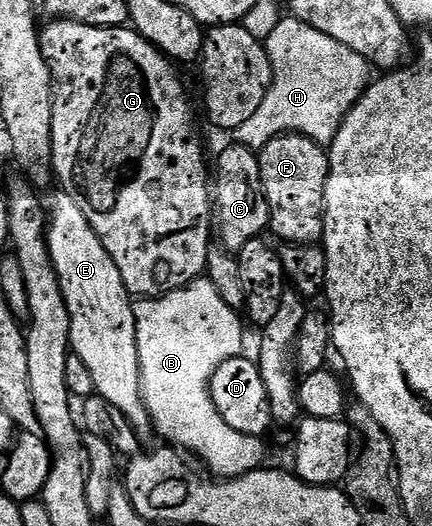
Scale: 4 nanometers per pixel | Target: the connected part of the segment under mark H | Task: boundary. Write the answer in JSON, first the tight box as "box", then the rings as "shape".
{"box":[234,16,370,152],"shape":[[[291,16],[279,19],[275,30],[272,30],[272,34],[264,42],[264,47],[269,62],[273,66],[274,80],[256,113],[252,114],[252,117],[248,118],[243,126],[234,130],[235,141],[255,152],[260,152],[272,138],[295,134],[306,136],[318,144],[328,146],[339,132],[352,106],[369,85],[370,65],[348,46],[341,45],[336,39],[322,34],[315,27],[308,26],[302,20]]]}

